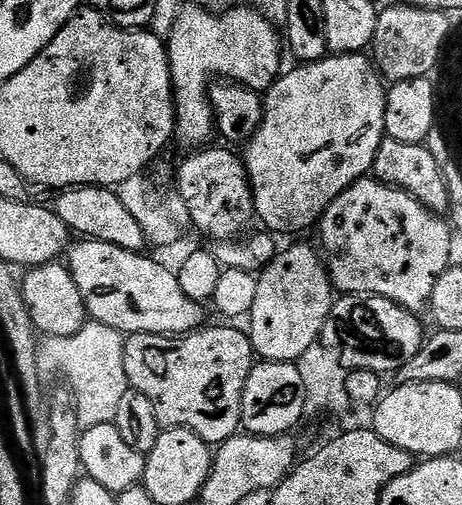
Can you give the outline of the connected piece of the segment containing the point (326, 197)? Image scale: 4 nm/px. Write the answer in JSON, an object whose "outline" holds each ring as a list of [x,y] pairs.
{"outline":[[[355,52],[326,54],[321,60],[293,67],[297,68],[278,75],[264,93],[262,122],[243,148],[245,172],[253,191],[253,211],[256,219],[262,220],[266,224],[262,225],[273,234],[312,229],[327,206],[331,206],[347,186],[372,173],[375,154],[381,141],[386,139],[387,88],[368,55]]]}

